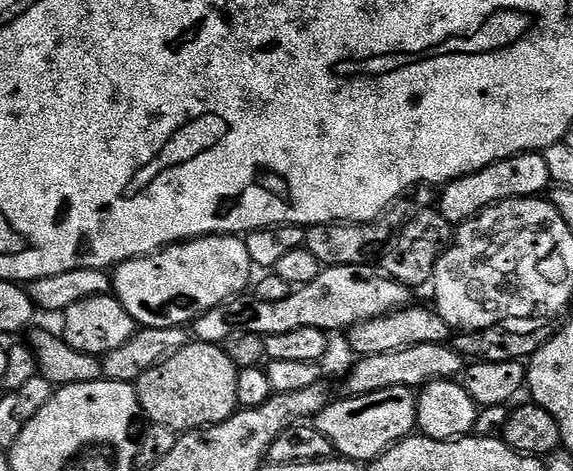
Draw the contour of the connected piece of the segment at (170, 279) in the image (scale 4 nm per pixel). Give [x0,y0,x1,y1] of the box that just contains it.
[112,235,255,329]

